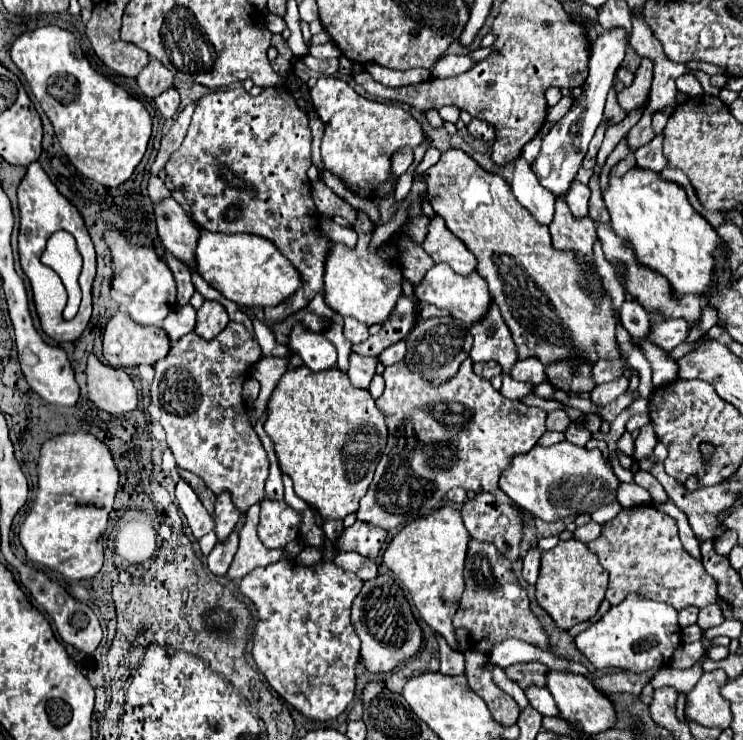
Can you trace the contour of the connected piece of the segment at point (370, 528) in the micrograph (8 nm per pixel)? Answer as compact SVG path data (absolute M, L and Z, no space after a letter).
M356 520L338 536L336 548L338 552L360 552L362 556L378 558L386 540L388 532L384 528L376 528L374 524L362 524L362 520Z

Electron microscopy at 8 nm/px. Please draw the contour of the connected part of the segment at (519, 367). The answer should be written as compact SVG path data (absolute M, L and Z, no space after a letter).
M536 358L518 360L518 364L514 364L514 368L512 368L512 378L518 382L532 382L532 384L550 382L546 376L546 366L540 364L540 360L536 360Z

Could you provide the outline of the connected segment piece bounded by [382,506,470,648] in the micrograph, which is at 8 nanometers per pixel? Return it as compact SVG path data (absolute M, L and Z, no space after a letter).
M452 506L438 508L424 518L418 518L406 524L388 544L384 552L384 564L392 573L400 586L406 586L414 606L420 612L420 618L438 634L446 638L446 642L456 648L452 616L456 614L460 592L464 590L464 560L468 554L470 536L460 520L460 512Z

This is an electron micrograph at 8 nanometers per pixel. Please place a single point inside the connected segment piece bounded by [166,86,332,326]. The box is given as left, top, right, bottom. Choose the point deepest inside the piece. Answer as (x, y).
(243, 163)

